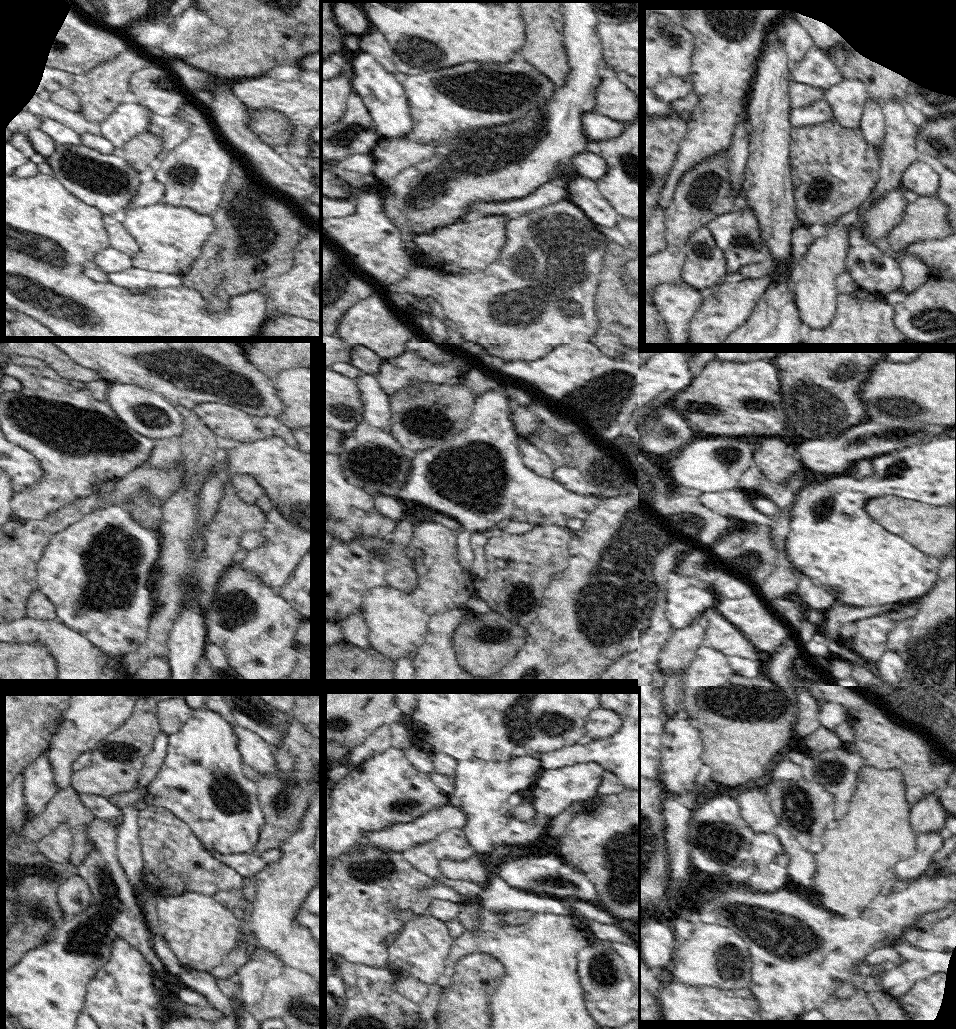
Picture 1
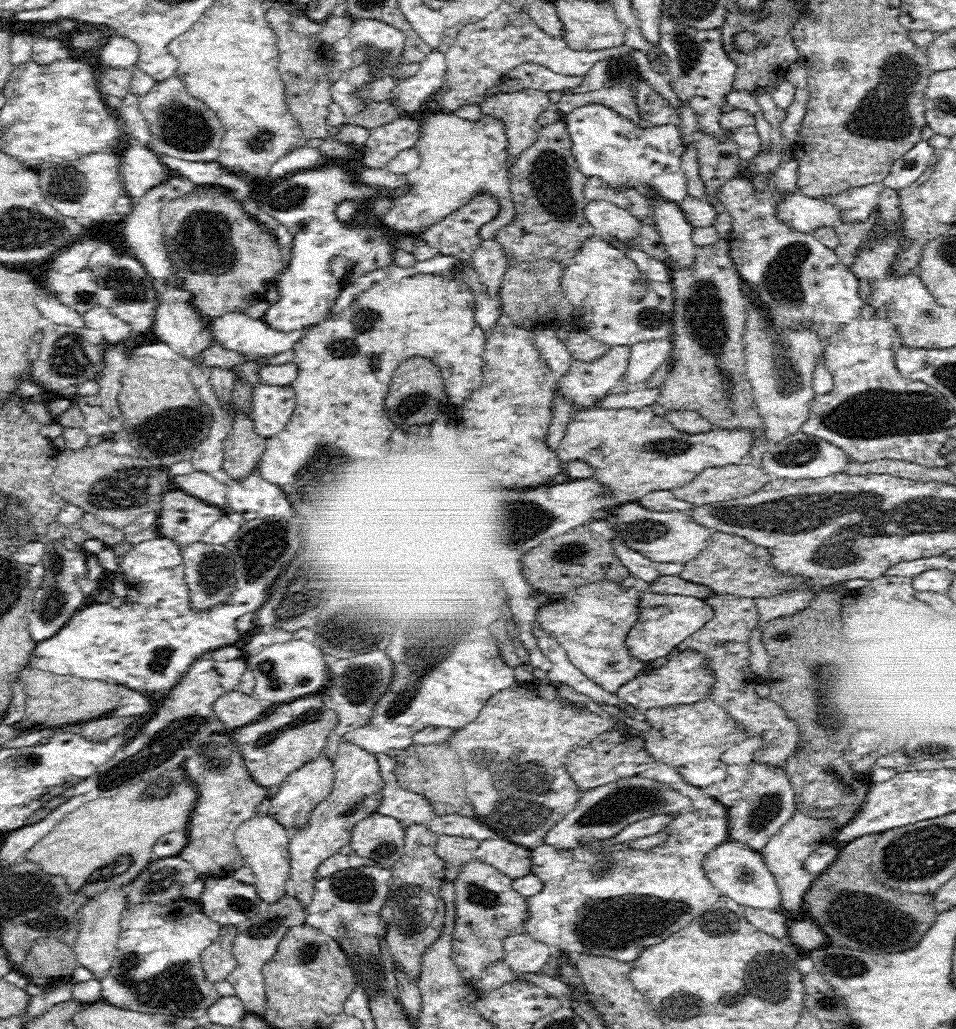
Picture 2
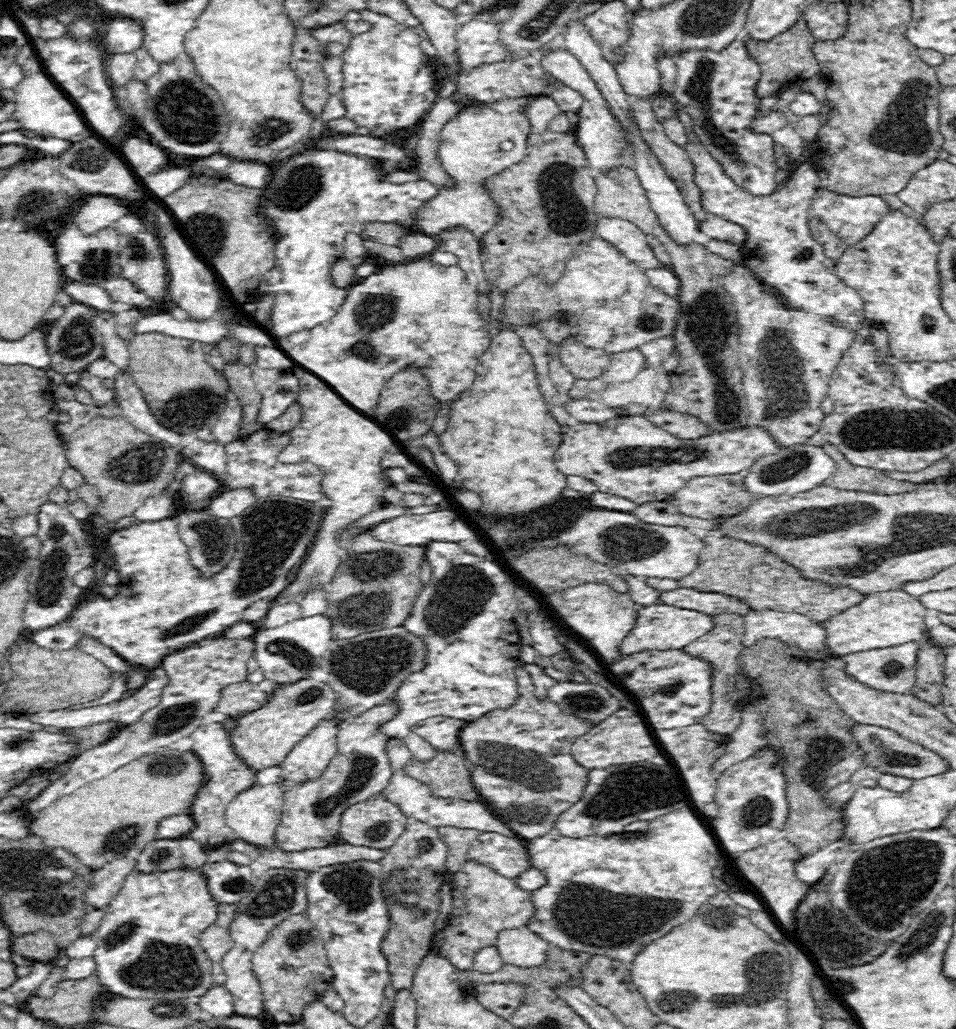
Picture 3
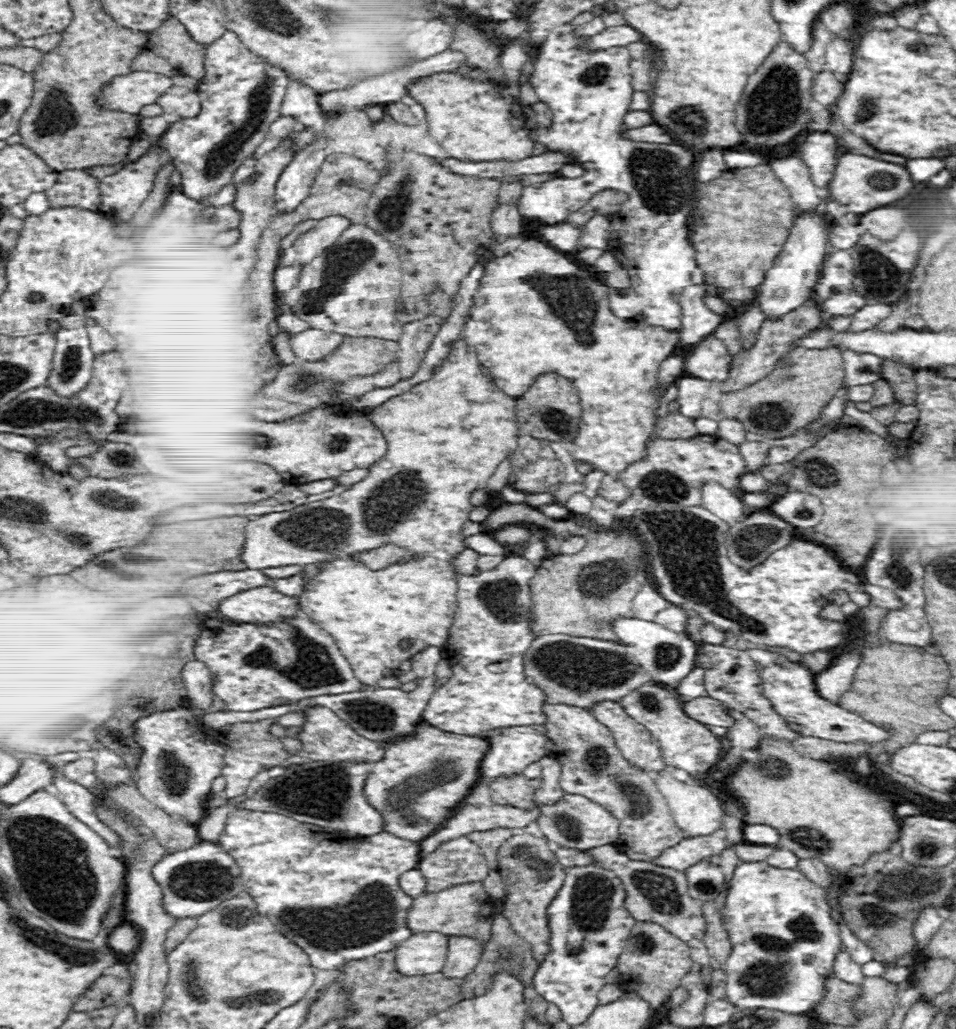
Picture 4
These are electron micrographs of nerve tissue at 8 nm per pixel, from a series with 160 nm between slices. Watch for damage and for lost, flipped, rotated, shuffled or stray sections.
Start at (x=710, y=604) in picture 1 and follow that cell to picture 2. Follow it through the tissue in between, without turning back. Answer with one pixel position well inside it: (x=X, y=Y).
(x=254, y=497)

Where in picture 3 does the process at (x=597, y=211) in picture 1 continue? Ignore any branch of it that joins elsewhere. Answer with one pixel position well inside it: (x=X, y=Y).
(x=507, y=855)

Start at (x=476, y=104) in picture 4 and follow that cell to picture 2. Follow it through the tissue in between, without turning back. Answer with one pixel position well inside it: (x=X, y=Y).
(x=461, y=158)

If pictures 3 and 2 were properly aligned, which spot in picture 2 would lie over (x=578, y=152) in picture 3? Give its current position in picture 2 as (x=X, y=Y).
(x=570, y=145)

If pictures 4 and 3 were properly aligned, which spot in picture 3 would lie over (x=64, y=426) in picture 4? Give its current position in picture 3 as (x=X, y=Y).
(x=891, y=442)

